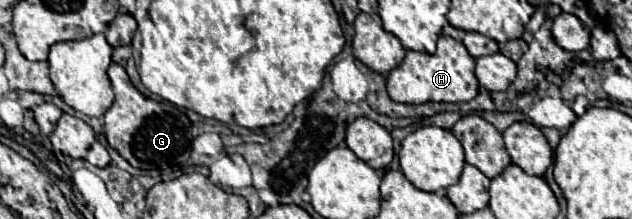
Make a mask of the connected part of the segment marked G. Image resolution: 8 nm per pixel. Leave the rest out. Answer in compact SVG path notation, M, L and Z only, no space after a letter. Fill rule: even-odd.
M112 63L108 69L116 101L104 115L104 131L112 149L116 149L136 169L160 169L164 179L178 177L188 163L192 145L192 123L182 109L144 97L128 79L122 65Z

